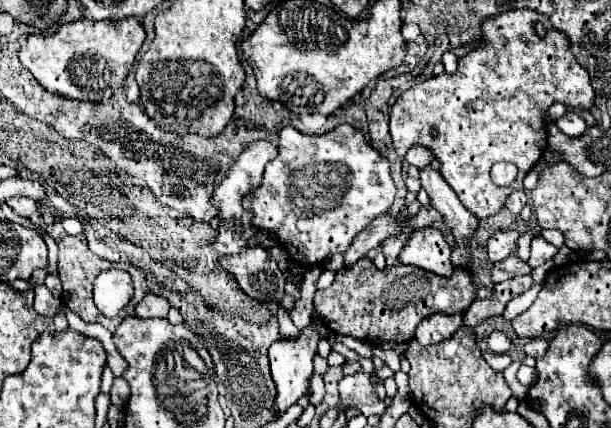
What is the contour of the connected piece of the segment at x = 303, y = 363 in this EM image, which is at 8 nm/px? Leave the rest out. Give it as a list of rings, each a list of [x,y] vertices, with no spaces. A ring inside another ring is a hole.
[[[311,320],[309,326],[305,326],[297,338],[279,338],[277,342],[273,342],[269,346],[269,362],[271,362],[271,372],[273,372],[273,380],[277,386],[277,398],[275,398],[275,408],[279,408],[279,412],[285,412],[289,406],[293,406],[303,394],[307,394],[309,390],[309,378],[313,374],[313,358],[317,356],[317,344],[319,340],[327,338],[327,328],[317,322]]]

